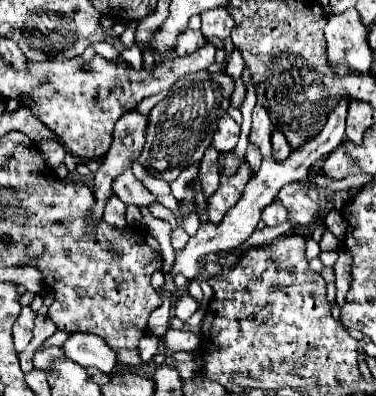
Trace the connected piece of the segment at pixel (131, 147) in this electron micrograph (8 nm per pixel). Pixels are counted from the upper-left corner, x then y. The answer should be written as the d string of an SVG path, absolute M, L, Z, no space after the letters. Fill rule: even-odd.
M136 109L126 111L126 113L118 119L118 123L116 123L116 127L114 127L114 131L112 131L112 145L110 145L108 153L104 155L104 159L102 159L102 163L100 163L100 167L98 167L98 171L96 171L96 177L94 177L96 207L92 209L92 223L102 221L104 205L106 205L106 199L112 195L112 183L114 183L114 179L116 179L120 173L124 173L126 169L130 169L134 161L140 159L142 147L144 147L144 143L146 143L146 125L148 125L148 117L142 115L142 113L138 113Z

